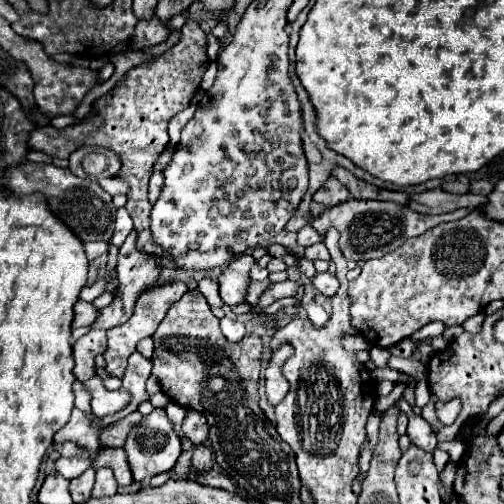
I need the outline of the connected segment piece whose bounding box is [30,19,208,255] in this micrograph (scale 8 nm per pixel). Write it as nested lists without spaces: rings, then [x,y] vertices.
[[[188,19],[182,27],[180,43],[172,45],[154,63],[144,63],[130,69],[112,91],[108,91],[94,103],[96,113],[92,115],[92,119],[86,117],[80,125],[66,129],[46,125],[34,129],[30,135],[32,149],[44,151],[58,159],[68,159],[70,153],[82,145],[100,145],[114,149],[114,153],[122,157],[122,179],[130,183],[126,211],[132,215],[134,229],[138,231],[138,249],[152,255],[168,255],[166,251],[160,251],[156,243],[152,243],[152,233],[148,227],[152,211],[152,203],[148,201],[148,181],[152,177],[152,167],[170,141],[168,121],[190,105],[194,93],[200,87],[206,67],[206,33],[198,27],[196,21]]]

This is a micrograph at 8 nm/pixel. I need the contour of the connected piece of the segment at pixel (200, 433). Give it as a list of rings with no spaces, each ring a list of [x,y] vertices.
[[[192,409],[186,411],[186,419],[184,419],[182,429],[184,429],[186,437],[188,437],[194,445],[204,443],[206,437],[208,437],[208,425],[206,425],[204,415],[200,415],[198,411],[192,411]]]

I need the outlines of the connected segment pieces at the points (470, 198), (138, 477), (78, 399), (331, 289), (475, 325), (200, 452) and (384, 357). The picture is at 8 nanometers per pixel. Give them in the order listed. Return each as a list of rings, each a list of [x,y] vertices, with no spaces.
[[[432,189],[432,191],[424,191],[424,193],[410,197],[410,209],[416,213],[426,213],[426,215],[450,213],[450,211],[456,211],[460,207],[480,209],[486,203],[488,201],[484,195],[472,195],[472,193],[452,195],[452,193],[446,193],[442,189]]]
[[[154,409],[148,417],[142,419],[140,425],[136,425],[130,431],[130,435],[126,439],[126,445],[124,445],[124,451],[126,451],[128,463],[130,463],[130,471],[132,471],[134,481],[144,481],[144,479],[150,479],[158,473],[168,473],[174,467],[176,459],[180,457],[182,445],[180,445],[180,437],[170,427],[166,411],[164,409]]]
[[[74,381],[72,391],[74,391],[74,407],[82,409],[90,419],[96,419],[96,417],[92,417],[90,407],[88,407],[88,391],[82,387],[82,383],[80,383],[80,381]]]
[[[328,271],[326,273],[316,273],[316,277],[312,279],[312,285],[326,297],[334,297],[338,293],[338,287],[340,287],[338,279]]]
[[[478,313],[475,316],[468,318],[463,324],[462,327],[465,331],[468,331],[472,334],[477,334],[482,329],[482,324],[485,319],[485,313]]]
[[[208,443],[200,445],[200,447],[194,447],[194,455],[192,455],[192,463],[196,467],[196,471],[204,471],[204,469],[210,469],[212,467],[212,459],[210,459],[210,447]]]
[[[370,347],[370,359],[374,361],[376,367],[384,367],[388,363],[390,351],[388,349],[380,349],[380,347]]]

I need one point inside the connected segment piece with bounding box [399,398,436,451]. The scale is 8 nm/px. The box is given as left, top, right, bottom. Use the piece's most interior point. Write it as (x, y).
(420, 433)

